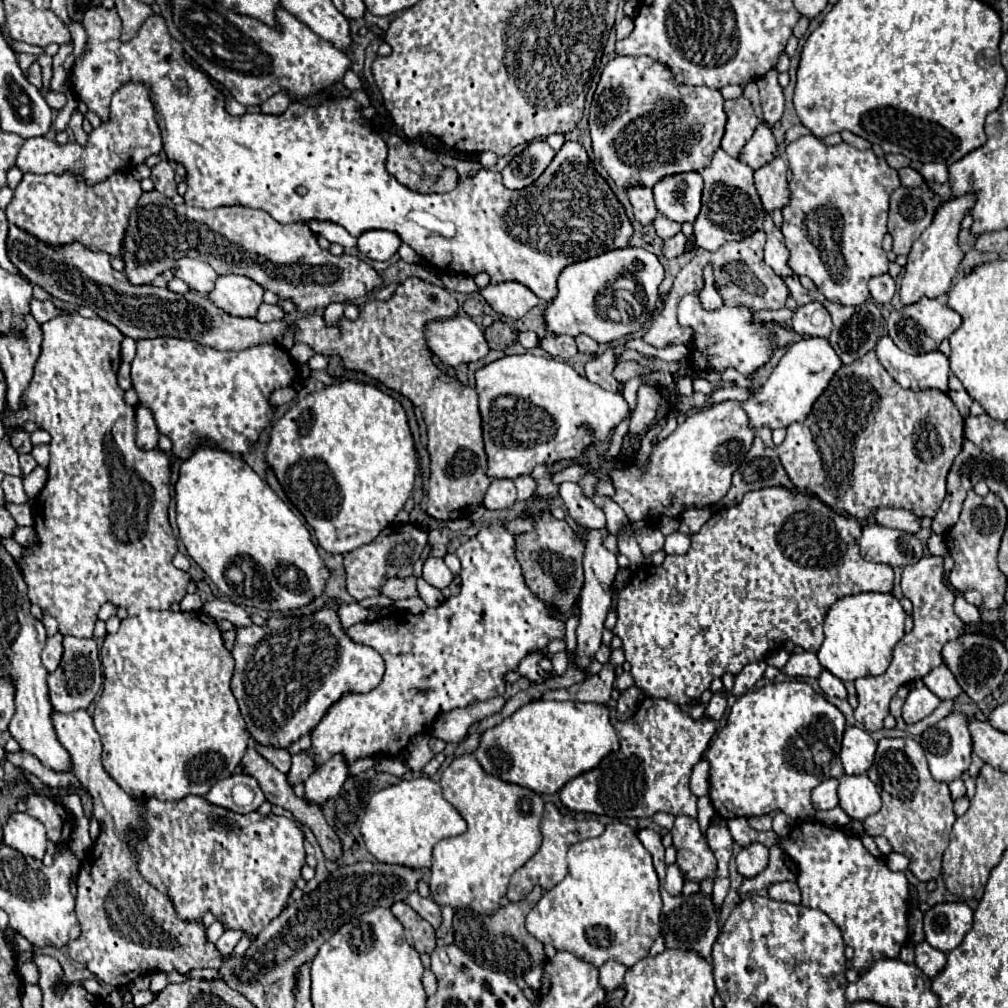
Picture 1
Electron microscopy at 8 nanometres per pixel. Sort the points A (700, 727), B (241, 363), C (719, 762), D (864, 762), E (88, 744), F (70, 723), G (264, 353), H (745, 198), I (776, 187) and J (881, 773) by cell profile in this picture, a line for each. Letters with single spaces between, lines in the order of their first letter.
A
B G
C
D
E F
H
I
J

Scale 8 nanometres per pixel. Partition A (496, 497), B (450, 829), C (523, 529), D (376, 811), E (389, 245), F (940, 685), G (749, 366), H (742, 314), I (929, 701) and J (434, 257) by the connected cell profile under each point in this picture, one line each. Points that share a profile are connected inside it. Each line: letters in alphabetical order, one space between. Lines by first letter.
A
B D
C
E
F
G H
I
J

